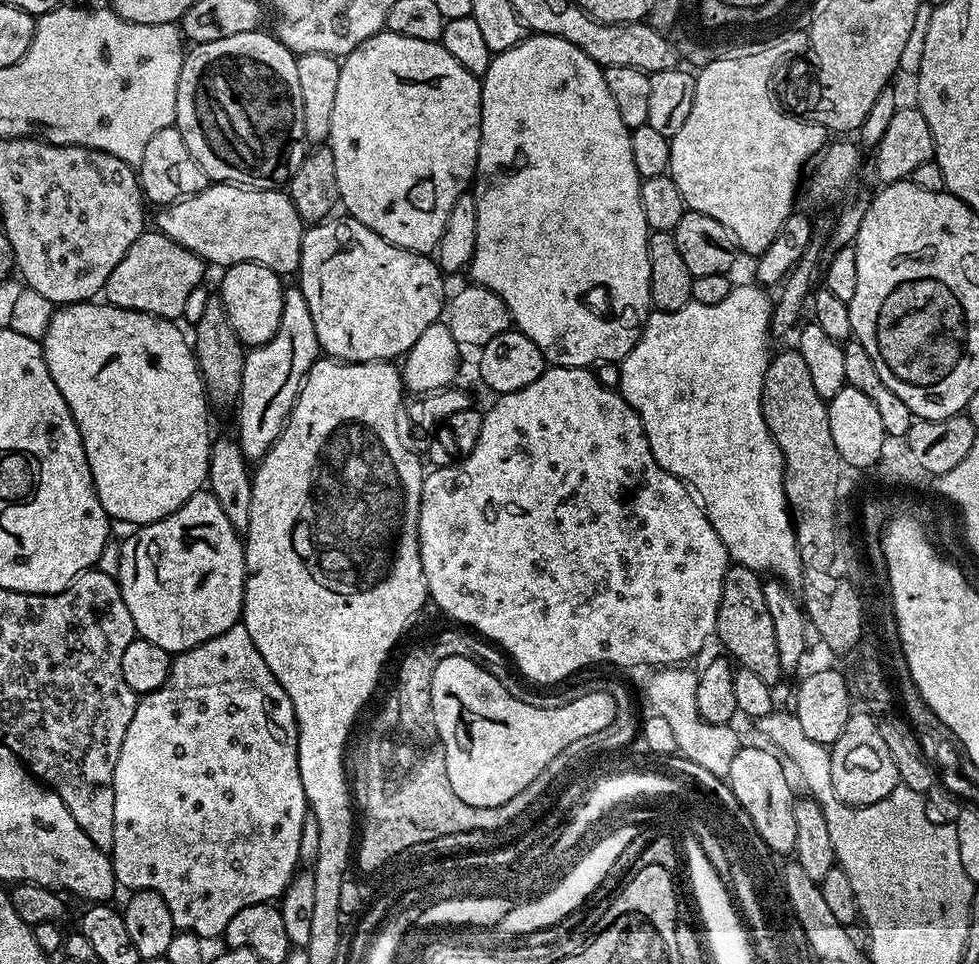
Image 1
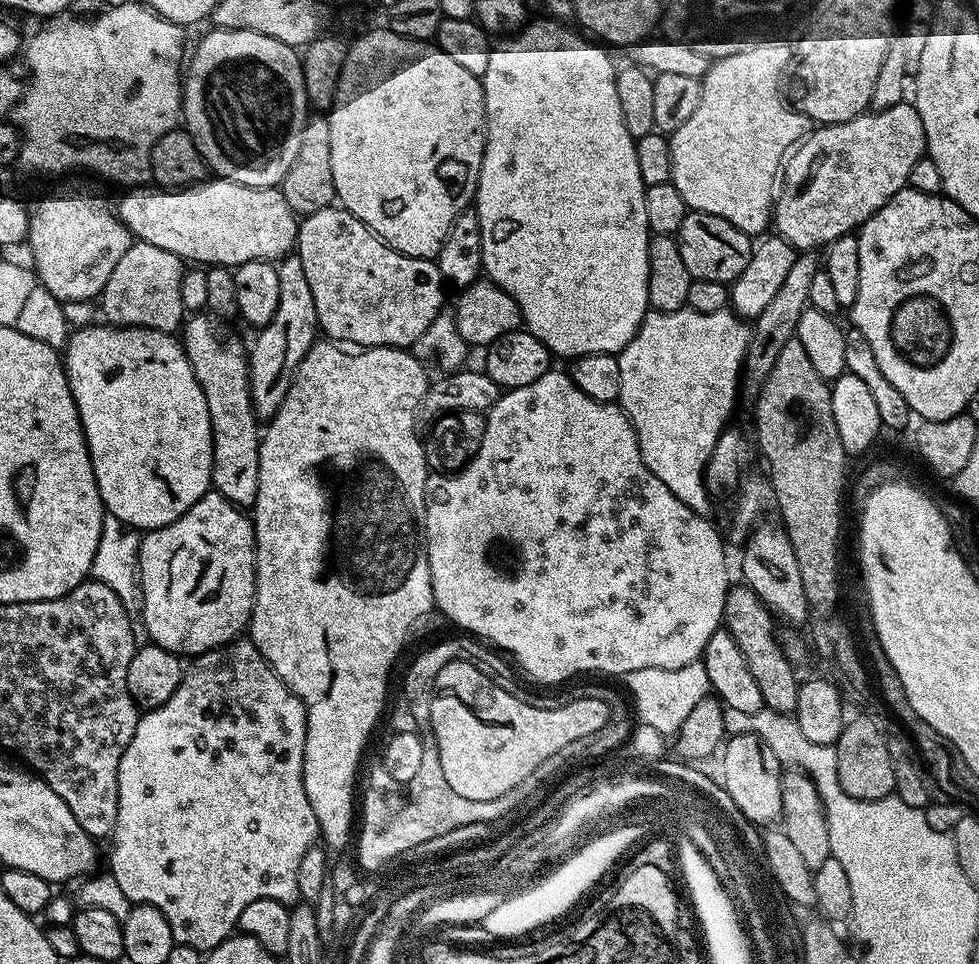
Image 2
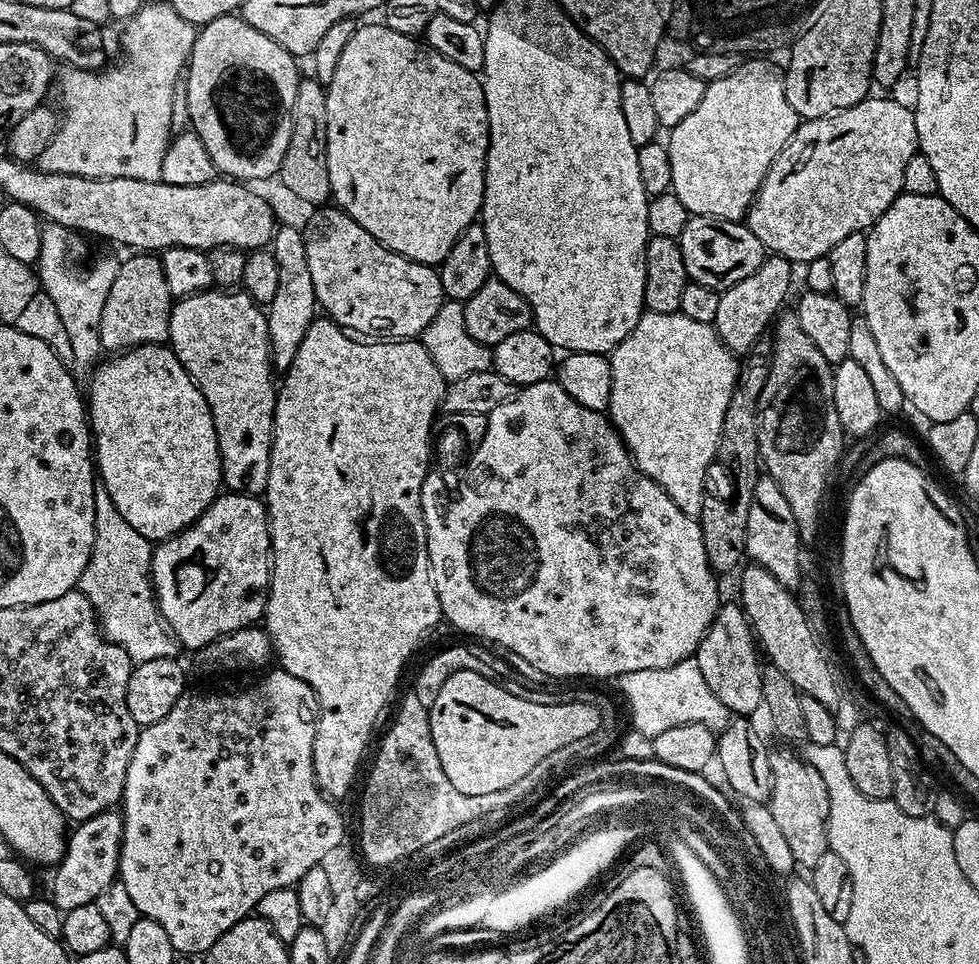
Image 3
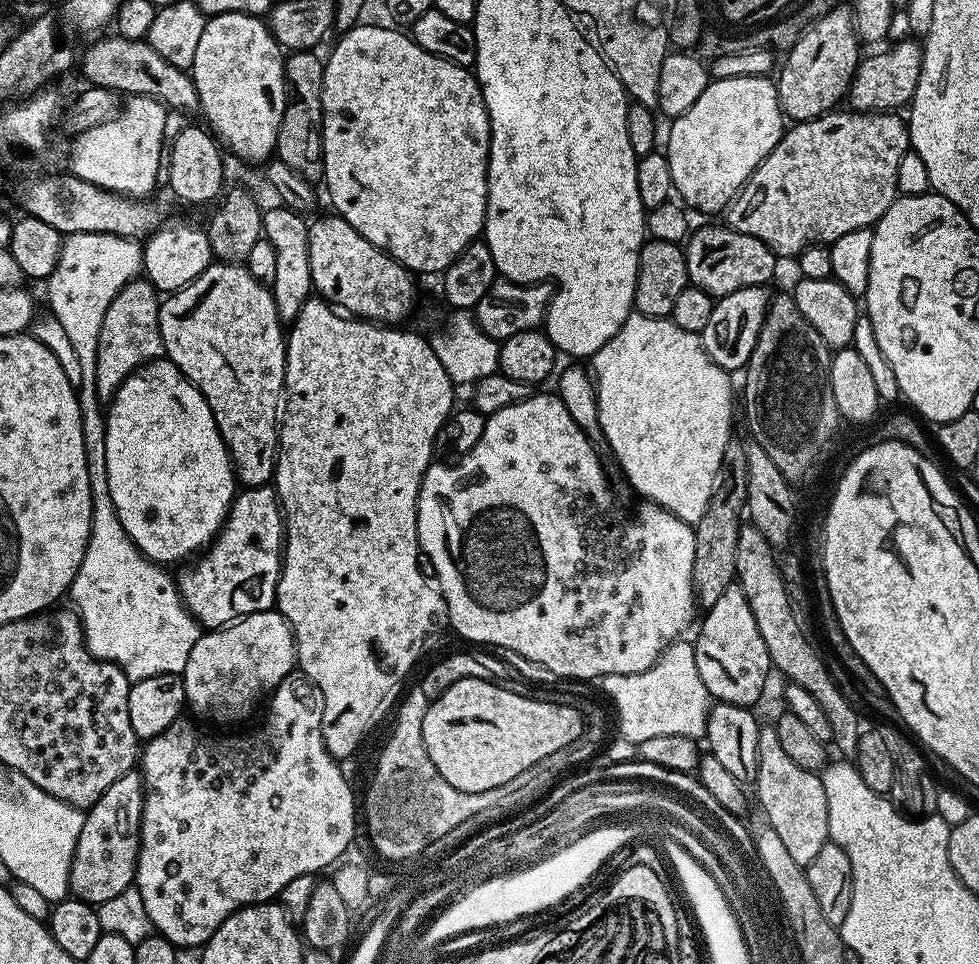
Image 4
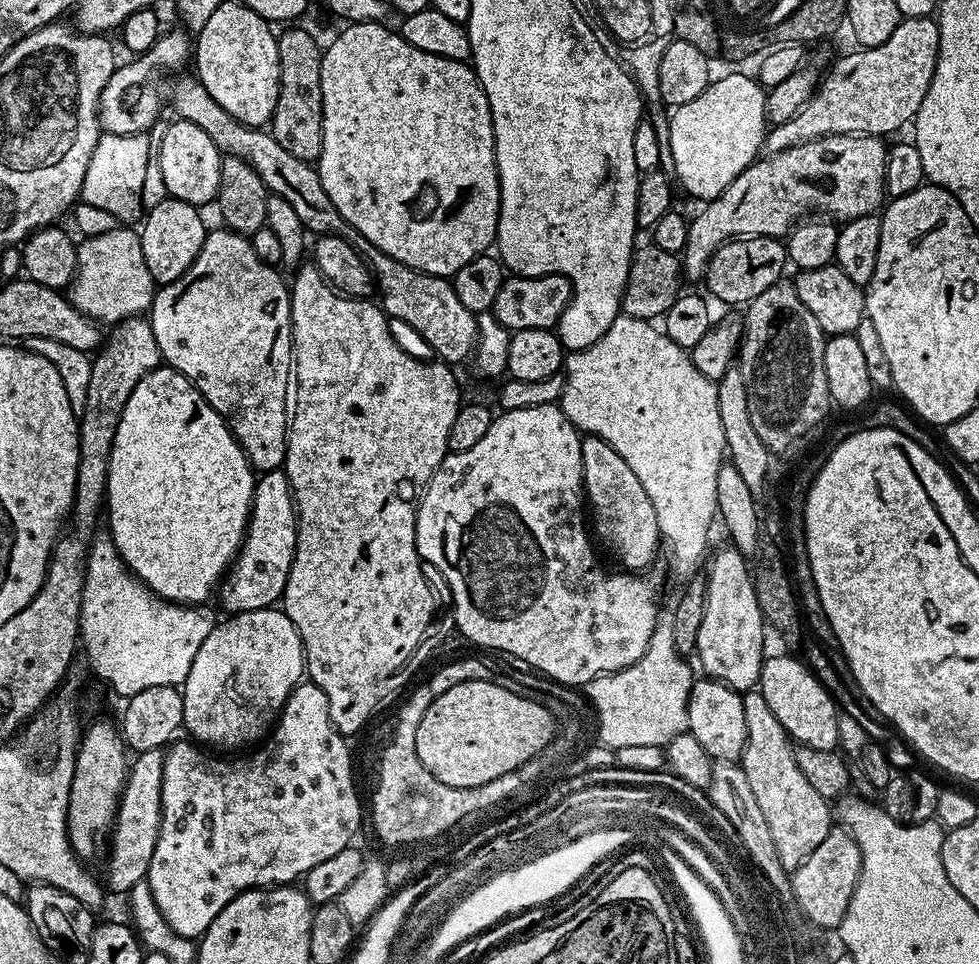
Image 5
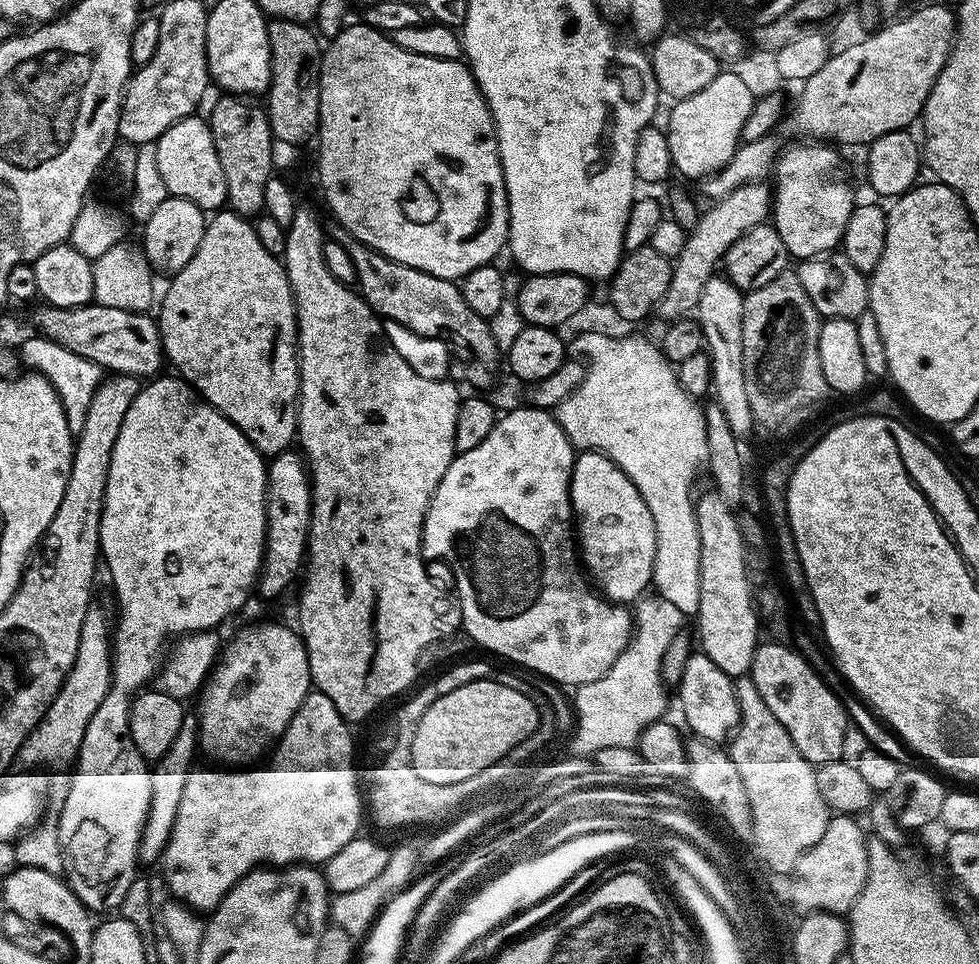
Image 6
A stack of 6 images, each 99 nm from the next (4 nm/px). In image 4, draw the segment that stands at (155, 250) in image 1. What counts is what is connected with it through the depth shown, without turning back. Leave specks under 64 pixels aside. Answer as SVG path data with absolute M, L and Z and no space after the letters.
M135 278L118 290L117 296L106 309L98 334L97 396L102 402L111 401L131 372L137 372L150 360L159 360L165 355L160 329L161 297L147 278Z

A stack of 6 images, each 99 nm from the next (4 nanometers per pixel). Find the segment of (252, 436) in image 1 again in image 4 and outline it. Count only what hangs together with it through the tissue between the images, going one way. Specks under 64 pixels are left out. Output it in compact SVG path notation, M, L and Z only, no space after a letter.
M293 208L263 209L263 239L274 246L274 282L270 285L274 306L278 306L281 321L291 322L296 319L302 306L313 295L312 275L310 274L310 238L308 237L309 221Z

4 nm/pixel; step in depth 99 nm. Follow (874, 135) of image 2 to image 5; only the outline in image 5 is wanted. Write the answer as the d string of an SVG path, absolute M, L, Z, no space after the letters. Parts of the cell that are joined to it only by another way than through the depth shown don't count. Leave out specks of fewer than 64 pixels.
M823 136L781 152L757 158L750 167L742 170L734 182L718 198L707 201L704 208L688 225L688 241L682 253L682 272L697 282L703 281L704 270L712 255L726 241L745 236L787 237L788 233L809 214L823 214L836 222L871 216L885 203L886 158L889 145L879 136Z

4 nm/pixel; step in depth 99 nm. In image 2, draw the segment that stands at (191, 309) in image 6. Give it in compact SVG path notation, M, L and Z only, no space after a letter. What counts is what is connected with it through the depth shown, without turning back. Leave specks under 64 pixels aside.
M208 314L193 315L183 325L182 343L194 370L194 378L198 386L202 386L202 394L210 410L212 488L237 508L248 510L255 505L258 498L258 454L262 428L252 405L248 385L246 344L224 324L227 323Z

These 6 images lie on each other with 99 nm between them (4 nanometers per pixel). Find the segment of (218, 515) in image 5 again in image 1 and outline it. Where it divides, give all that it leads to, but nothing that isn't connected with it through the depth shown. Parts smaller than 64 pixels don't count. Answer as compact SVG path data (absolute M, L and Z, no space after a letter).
M85 302L57 307L44 335L42 347L50 378L54 378L54 386L58 386L62 398L66 398L66 406L70 406L70 414L76 419L96 493L113 521L125 520L126 523L132 524L131 526L143 526L166 518L171 512L177 512L194 493L201 491L208 479L208 459L212 453L213 442L213 437L208 436L210 405L204 391L204 380L200 377L200 368L196 364L193 345L184 341L180 326L179 323L163 320L154 314L126 310L107 302Z

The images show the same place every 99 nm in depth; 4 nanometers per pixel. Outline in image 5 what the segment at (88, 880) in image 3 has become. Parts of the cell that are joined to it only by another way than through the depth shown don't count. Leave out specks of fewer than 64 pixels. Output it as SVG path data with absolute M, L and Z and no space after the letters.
M164 748L139 753L131 761L128 779L120 793L116 819L110 833L107 887L120 894L128 893L136 884L145 883L150 870L150 858L154 858L154 846L158 846L158 830L162 822L162 768Z

